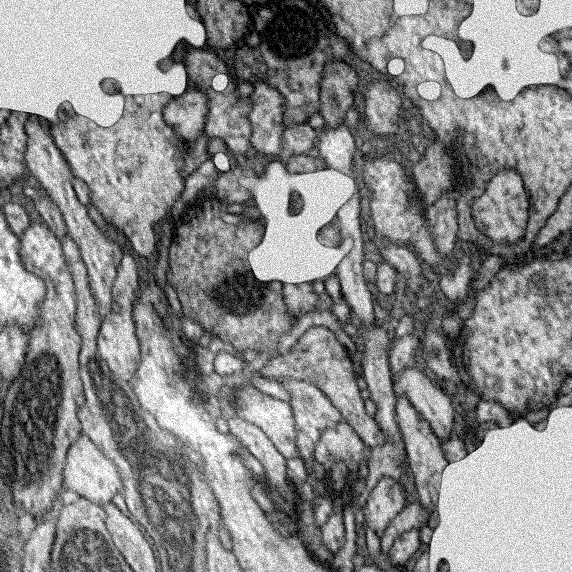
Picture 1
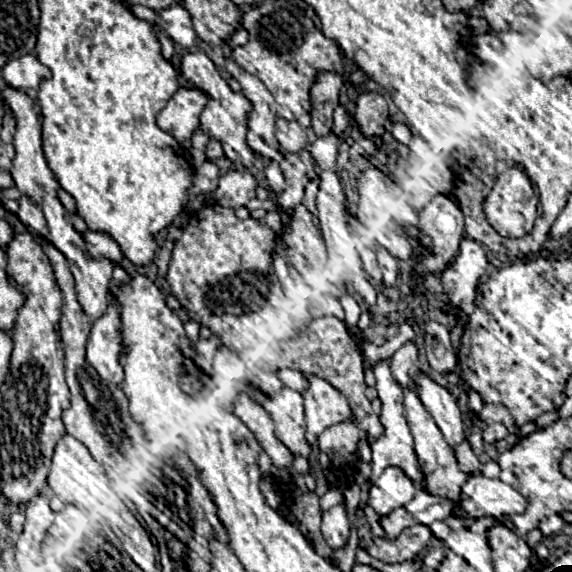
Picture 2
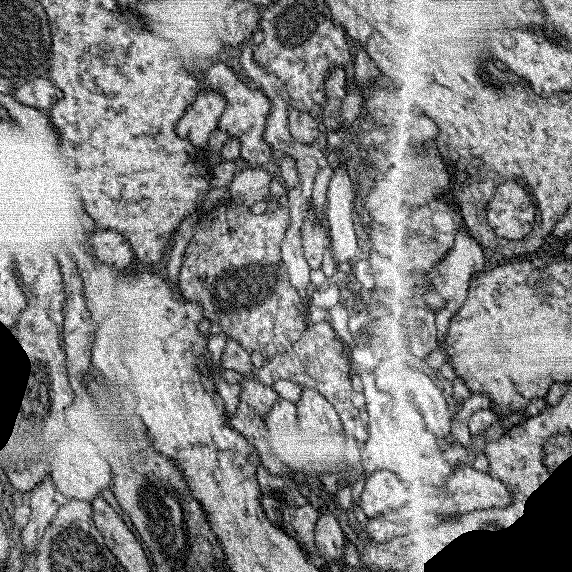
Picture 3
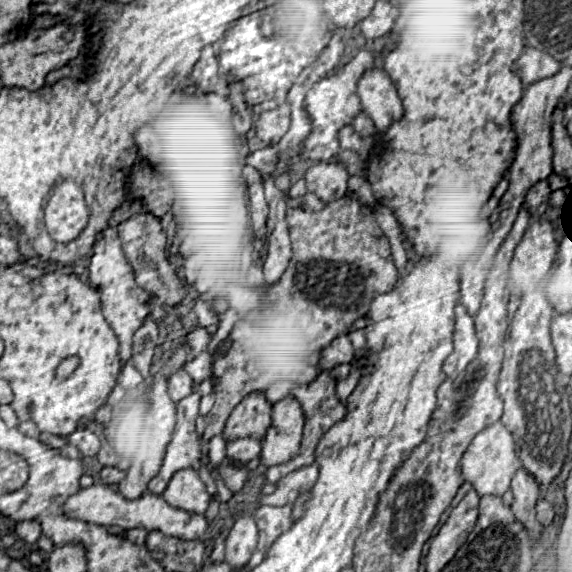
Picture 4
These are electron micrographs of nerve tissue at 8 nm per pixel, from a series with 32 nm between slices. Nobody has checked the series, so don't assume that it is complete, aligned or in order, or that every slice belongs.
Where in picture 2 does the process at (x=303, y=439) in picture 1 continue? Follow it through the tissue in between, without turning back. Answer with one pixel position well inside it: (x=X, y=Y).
(x=324, y=406)

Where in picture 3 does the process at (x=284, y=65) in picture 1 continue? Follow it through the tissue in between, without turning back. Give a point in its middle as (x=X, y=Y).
(x=298, y=44)

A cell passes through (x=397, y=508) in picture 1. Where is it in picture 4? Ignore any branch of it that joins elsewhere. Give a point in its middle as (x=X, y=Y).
(x=185, y=492)

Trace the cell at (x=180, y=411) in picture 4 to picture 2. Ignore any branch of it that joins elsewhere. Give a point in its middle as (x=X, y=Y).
(x=396, y=448)

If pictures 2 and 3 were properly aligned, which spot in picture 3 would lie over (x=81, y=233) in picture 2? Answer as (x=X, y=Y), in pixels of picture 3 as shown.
(x=90, y=234)

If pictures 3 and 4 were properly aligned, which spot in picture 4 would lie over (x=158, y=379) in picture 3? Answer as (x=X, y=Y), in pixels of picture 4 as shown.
(x=415, y=371)

